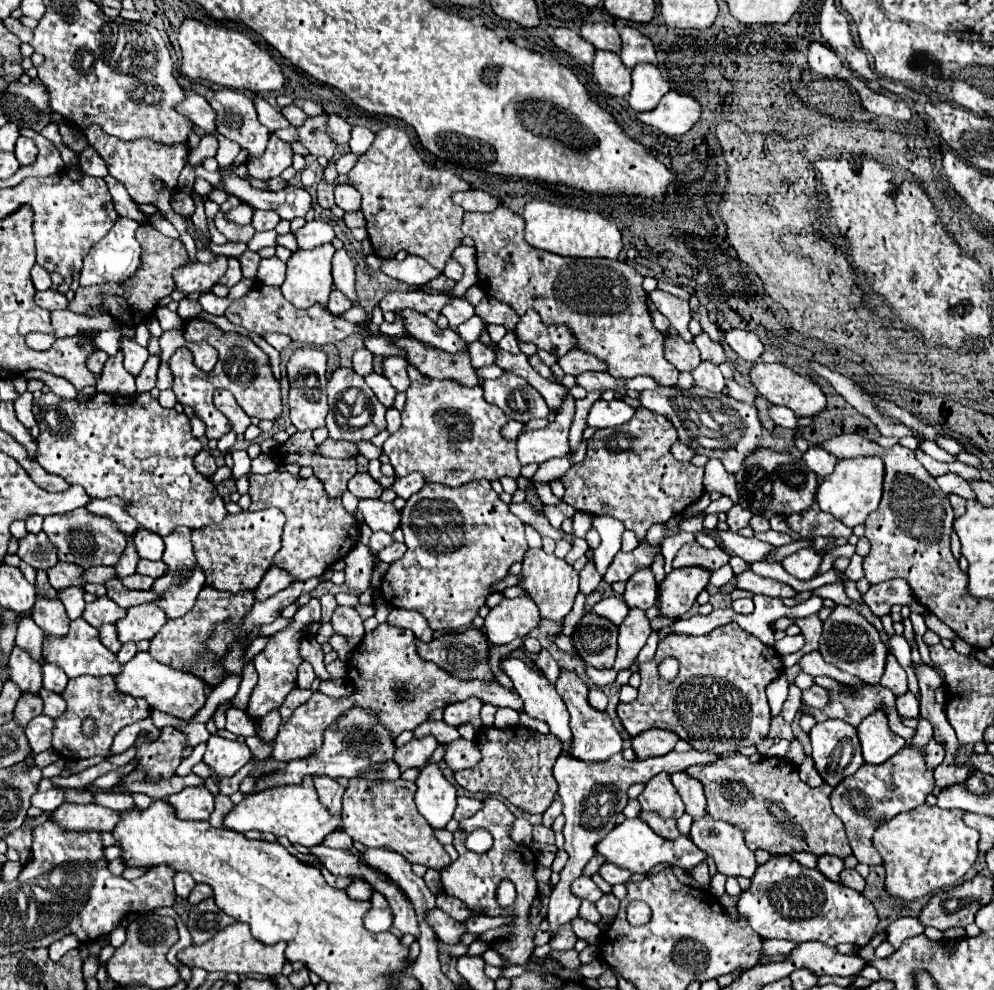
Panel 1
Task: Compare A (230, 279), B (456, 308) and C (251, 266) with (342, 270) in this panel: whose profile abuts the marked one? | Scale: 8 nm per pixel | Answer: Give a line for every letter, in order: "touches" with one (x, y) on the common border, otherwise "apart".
A: apart
B: apart
C: apart

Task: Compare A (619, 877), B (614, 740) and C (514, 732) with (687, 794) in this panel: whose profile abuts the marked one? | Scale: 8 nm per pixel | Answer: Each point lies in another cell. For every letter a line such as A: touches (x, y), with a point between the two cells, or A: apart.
A: apart
B: apart
C: apart

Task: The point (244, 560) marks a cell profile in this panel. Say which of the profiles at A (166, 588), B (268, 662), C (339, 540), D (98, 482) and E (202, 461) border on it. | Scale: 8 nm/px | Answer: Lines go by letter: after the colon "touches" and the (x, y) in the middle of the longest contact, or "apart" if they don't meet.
A: touches (196, 558)
B: apart
C: touches (282, 527)
D: touches (210, 523)
E: apart

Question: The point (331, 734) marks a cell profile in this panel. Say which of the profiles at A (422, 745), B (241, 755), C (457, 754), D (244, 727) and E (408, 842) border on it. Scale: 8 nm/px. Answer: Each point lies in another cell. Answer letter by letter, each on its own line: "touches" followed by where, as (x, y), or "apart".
A: touches (395, 761)
B: apart
C: apart
D: apart
E: touches (374, 780)

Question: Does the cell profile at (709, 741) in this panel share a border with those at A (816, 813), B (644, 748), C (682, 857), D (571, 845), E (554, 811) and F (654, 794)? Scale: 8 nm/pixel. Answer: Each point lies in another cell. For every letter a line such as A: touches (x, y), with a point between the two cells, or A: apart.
A: touches (729, 754)
B: touches (658, 728)
C: apart
D: touches (706, 751)
E: apart
F: apart

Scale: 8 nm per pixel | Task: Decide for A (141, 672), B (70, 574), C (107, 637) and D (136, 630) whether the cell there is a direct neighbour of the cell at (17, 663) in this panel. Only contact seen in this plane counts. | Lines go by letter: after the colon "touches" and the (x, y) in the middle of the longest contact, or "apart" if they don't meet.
A: apart
B: apart
C: apart
D: apart

